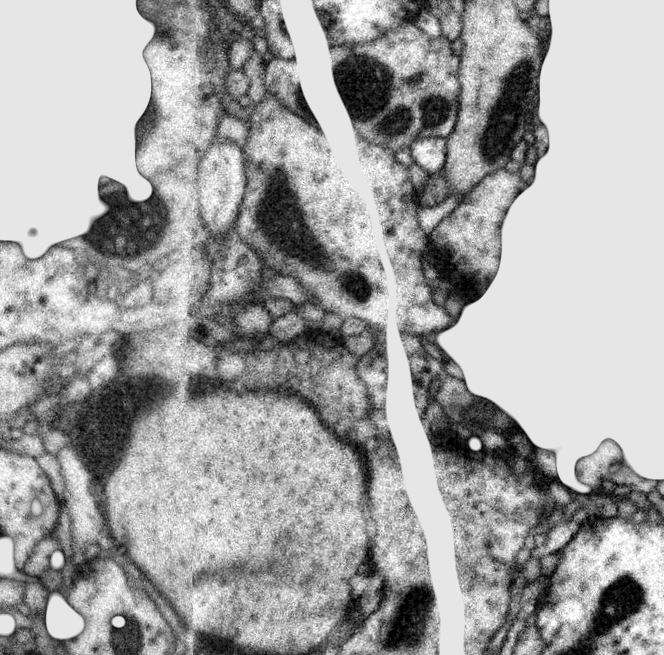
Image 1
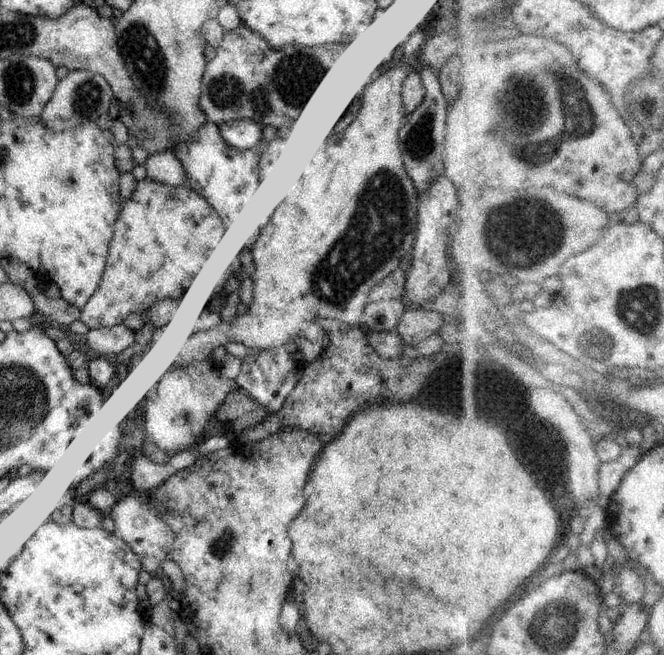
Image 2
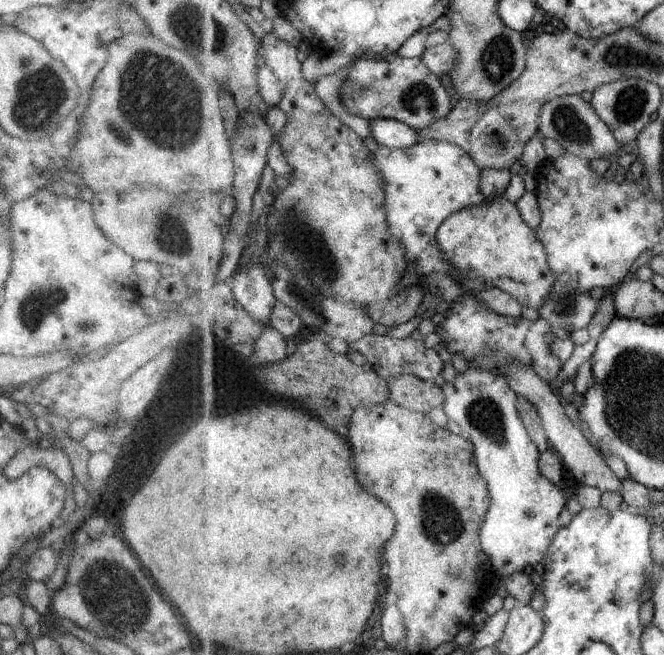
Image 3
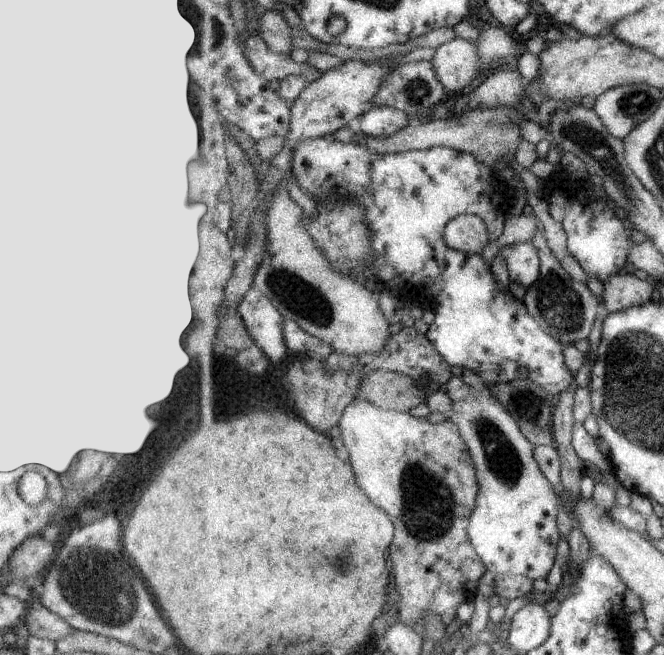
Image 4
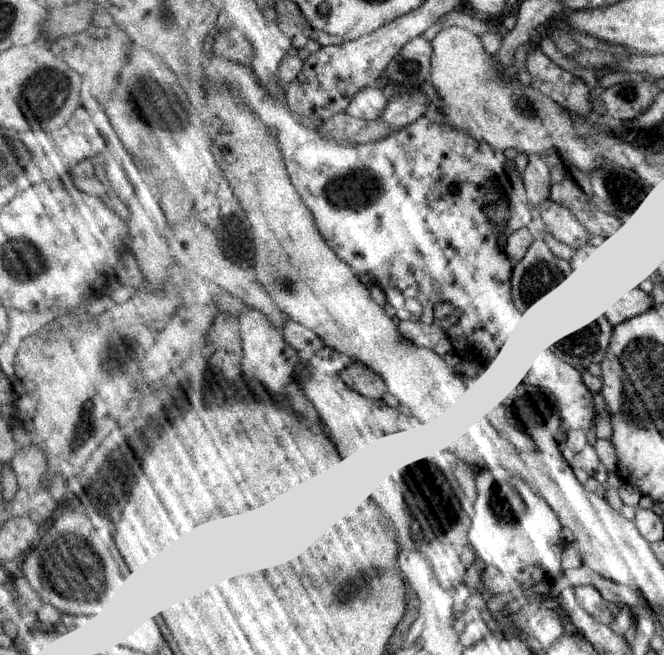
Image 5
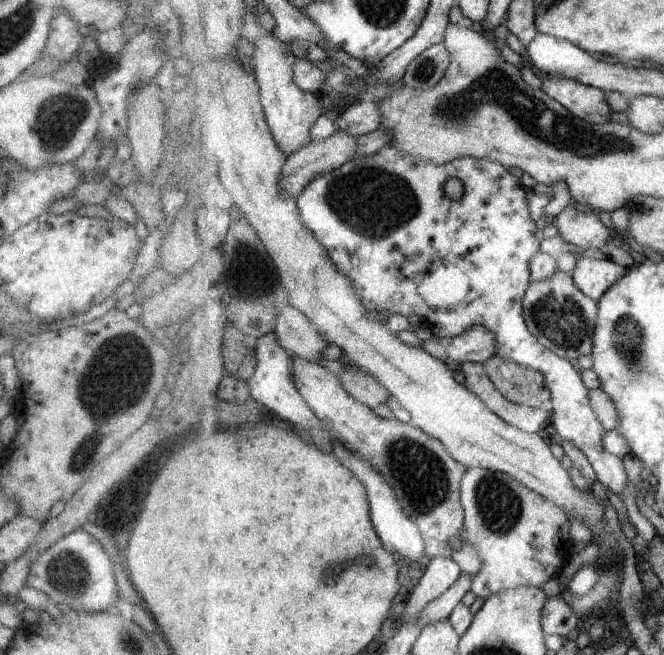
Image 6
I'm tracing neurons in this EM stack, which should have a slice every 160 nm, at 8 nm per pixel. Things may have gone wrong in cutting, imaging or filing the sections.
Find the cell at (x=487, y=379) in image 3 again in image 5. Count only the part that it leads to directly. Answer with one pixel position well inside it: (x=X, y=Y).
(x=513, y=529)

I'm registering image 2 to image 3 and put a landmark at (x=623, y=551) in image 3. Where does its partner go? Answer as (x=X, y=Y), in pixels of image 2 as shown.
(x=52, y=561)

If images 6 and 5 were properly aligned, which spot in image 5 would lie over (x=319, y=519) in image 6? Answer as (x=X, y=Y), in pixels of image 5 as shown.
(x=334, y=540)

